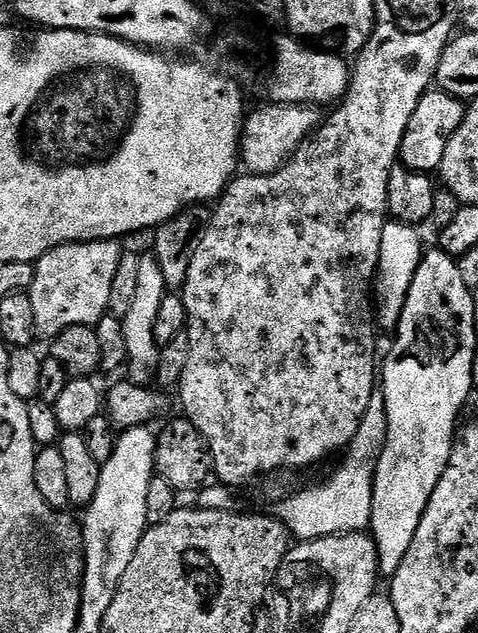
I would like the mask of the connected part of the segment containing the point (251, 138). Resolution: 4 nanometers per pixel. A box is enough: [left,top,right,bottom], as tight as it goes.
[239,101,321,175]

